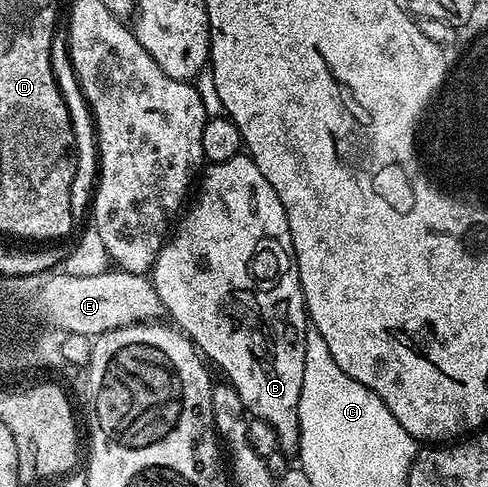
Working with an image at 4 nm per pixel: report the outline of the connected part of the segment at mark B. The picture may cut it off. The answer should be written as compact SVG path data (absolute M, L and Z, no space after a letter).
M247 153L235 154L233 158L225 162L213 162L207 168L209 169L208 171L206 171L207 169L203 171L203 174L205 173L204 179L202 179L203 174L199 179L199 182L201 181L200 195L197 196L196 203L192 207L189 205L183 211L179 221L175 223L174 234L176 230L176 238L169 237L161 246L156 257L156 263L151 268L150 279L154 289L157 290L158 299L161 300L163 313L167 316L169 314L173 318L171 321L175 323L180 333L192 341L197 351L213 367L216 365L225 374L223 377L229 386L237 390L245 411L252 418L266 420L266 424L270 424L270 428L274 428L281 451L295 451L300 444L298 400L302 396L302 368L306 364L306 336L310 329L310 323L308 312L304 309L304 293L300 287L300 273L296 267L296 259L292 252L288 217L282 208L282 200L278 200L278 192L274 192L274 188L270 188L269 182L266 181L266 176L262 176L262 172L258 172L258 164L254 164L254 160L248 157Z

